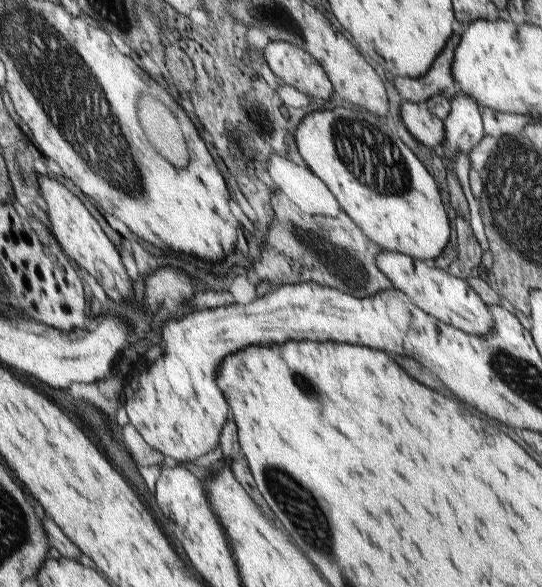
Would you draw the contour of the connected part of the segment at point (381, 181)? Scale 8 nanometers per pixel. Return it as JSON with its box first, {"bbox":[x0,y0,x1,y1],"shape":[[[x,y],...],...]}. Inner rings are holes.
{"bbox":[297,107,449,263],"shape":[[[358,107],[357,110],[353,108],[335,108],[335,110],[323,110],[323,112],[312,112],[306,115],[299,128],[297,128],[297,146],[299,152],[302,152],[303,163],[309,167],[322,181],[325,186],[333,193],[333,196],[337,199],[339,206],[343,211],[355,221],[355,224],[368,236],[375,244],[379,244],[384,251],[391,251],[396,253],[403,253],[409,255],[415,259],[421,258],[425,261],[425,258],[431,258],[431,261],[425,261],[427,263],[435,263],[435,258],[443,252],[443,248],[447,246],[449,242],[449,220],[447,220],[447,214],[445,214],[445,208],[441,204],[441,196],[439,196],[439,190],[437,190],[437,184],[433,182],[433,178],[425,172],[425,168],[421,166],[421,162],[415,158],[415,154],[399,140],[397,132],[389,128],[387,120],[385,118],[379,118],[371,112],[367,112],[367,109]]]}

